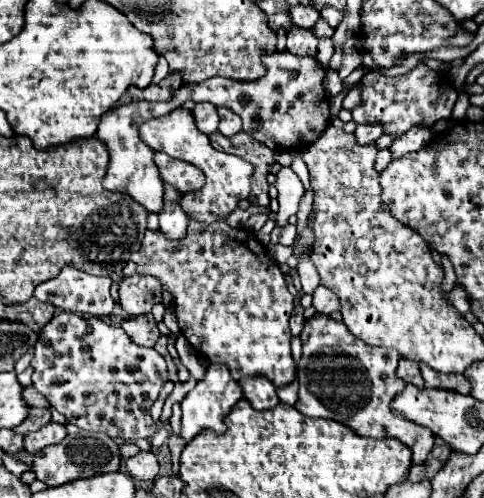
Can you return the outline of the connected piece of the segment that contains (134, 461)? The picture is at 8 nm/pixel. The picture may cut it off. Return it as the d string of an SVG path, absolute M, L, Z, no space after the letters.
M139 451L135 457L129 457L125 461L125 469L135 481L153 481L159 475L159 463L149 451Z

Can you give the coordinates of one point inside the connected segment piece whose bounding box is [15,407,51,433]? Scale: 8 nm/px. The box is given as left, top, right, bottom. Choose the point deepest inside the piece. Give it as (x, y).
(38, 418)

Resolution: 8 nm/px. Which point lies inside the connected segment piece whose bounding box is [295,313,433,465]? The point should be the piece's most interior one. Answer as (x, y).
(341, 378)

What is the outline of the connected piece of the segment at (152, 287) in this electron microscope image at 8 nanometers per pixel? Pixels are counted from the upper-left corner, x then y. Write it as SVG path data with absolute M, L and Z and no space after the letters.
M131 275L119 285L121 307L131 315L149 315L155 303L161 303L161 283L151 275Z

